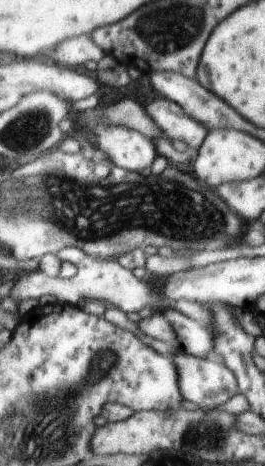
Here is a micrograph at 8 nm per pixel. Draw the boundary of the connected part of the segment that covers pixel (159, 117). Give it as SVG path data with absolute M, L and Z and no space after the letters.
M169 98L157 99L146 108L168 138L189 143L191 150L199 151L211 133L210 129L203 127L197 119L191 117L179 103Z

